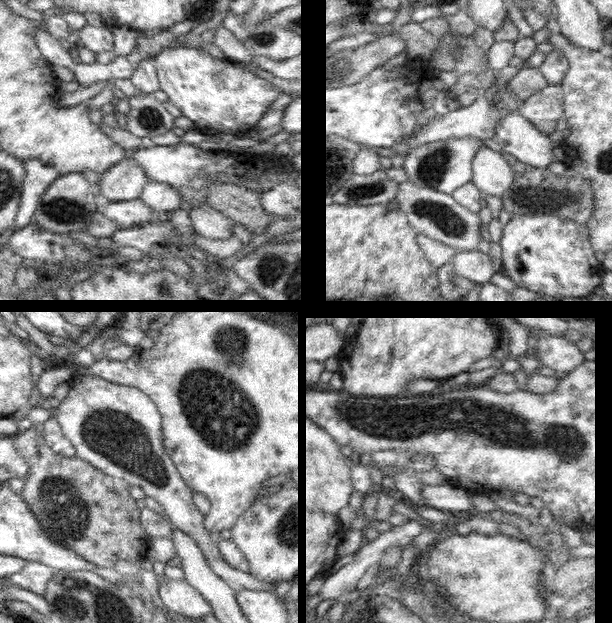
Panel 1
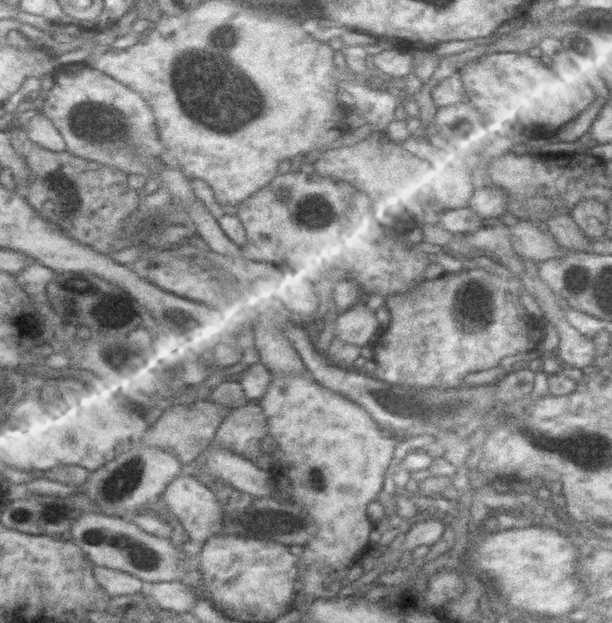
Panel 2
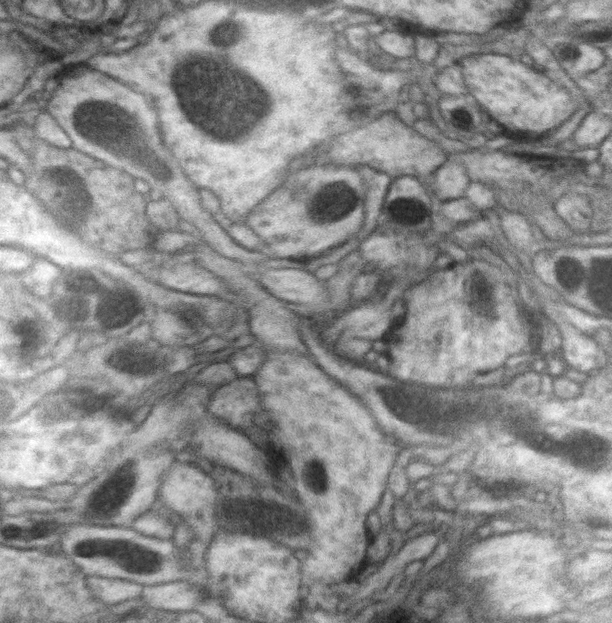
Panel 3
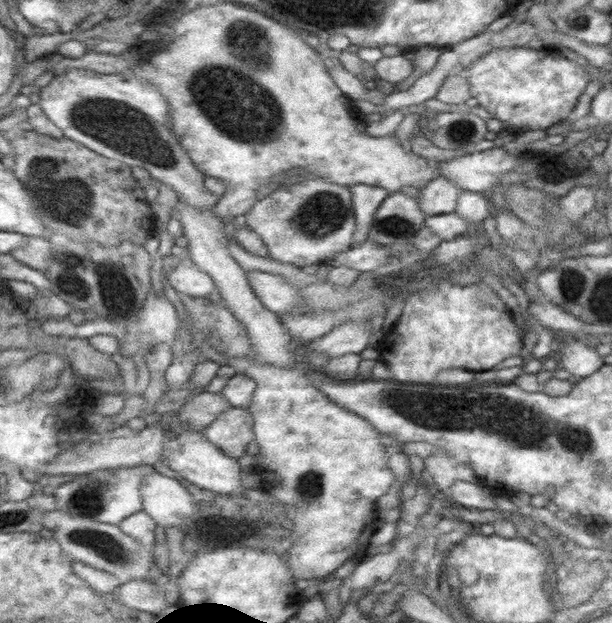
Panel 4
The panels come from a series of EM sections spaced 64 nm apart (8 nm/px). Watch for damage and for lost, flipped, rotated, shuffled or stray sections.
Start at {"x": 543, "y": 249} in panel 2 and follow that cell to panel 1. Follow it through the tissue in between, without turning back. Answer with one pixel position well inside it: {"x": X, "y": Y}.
{"x": 208, "y": 223}

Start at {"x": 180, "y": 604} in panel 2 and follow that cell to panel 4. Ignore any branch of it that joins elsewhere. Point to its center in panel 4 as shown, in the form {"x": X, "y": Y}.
{"x": 138, "y": 595}

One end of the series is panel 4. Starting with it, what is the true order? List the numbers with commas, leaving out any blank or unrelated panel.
4, 1, 3, 2

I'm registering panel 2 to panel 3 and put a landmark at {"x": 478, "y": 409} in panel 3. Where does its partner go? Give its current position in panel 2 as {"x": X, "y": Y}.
{"x": 471, "y": 405}

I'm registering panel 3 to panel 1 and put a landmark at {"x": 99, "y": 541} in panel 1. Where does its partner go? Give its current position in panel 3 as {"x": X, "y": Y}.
{"x": 105, "y": 234}

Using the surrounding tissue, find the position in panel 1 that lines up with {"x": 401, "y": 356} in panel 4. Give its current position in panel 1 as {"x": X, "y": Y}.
{"x": 359, "y": 368}

